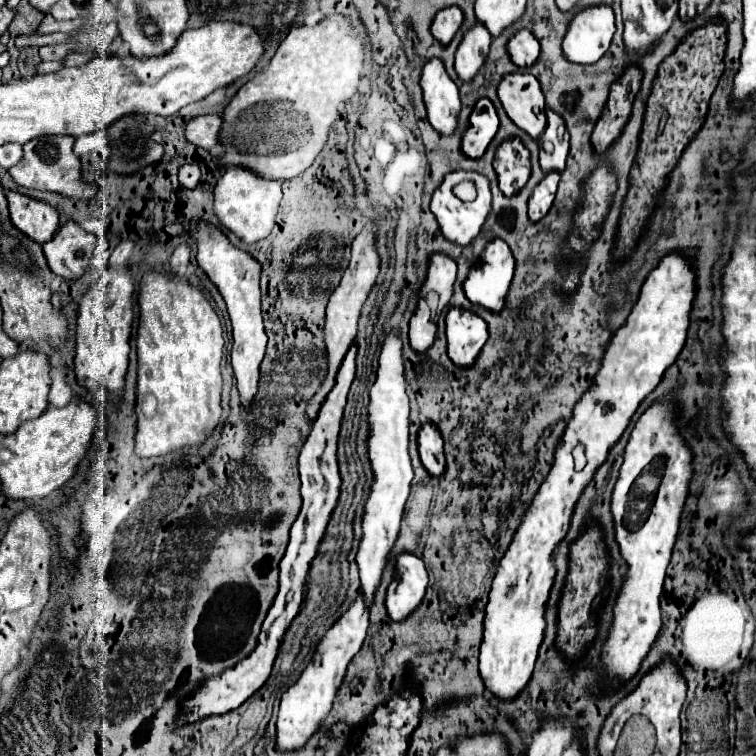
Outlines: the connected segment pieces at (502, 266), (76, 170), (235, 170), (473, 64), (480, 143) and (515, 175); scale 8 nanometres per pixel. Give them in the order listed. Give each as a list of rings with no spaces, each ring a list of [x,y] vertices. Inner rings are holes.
[[[493,240],[485,252],[481,254],[481,260],[471,268],[467,280],[463,282],[463,290],[467,294],[467,298],[477,304],[477,306],[485,306],[491,312],[501,312],[503,304],[507,300],[507,292],[513,280],[513,272],[515,272],[515,258],[509,250],[509,246],[503,240]]]
[[[41,136],[23,146],[23,158],[19,164],[9,168],[13,180],[25,188],[59,192],[71,198],[91,198],[95,188],[81,182],[81,162],[73,154],[73,136]]]
[[[227,166],[215,186],[215,204],[213,210],[221,224],[237,234],[247,244],[257,242],[265,238],[271,228],[275,226],[277,208],[281,202],[281,182],[279,180],[267,180],[259,176],[257,172],[239,168],[239,166]]]
[[[475,24],[469,32],[465,32],[457,54],[455,54],[455,72],[463,82],[471,82],[477,72],[483,68],[491,46],[491,34],[483,24]]]
[[[481,98],[477,106],[473,108],[473,114],[469,118],[469,128],[463,136],[463,146],[461,150],[469,158],[479,158],[491,144],[499,130],[499,116],[489,98]]]
[[[519,138],[505,140],[495,154],[495,172],[499,176],[499,188],[505,196],[515,196],[531,176],[529,150]]]

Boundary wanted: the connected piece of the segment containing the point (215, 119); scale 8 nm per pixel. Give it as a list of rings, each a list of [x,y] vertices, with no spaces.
[[[207,114],[207,116],[197,116],[187,124],[185,136],[191,144],[197,144],[213,154],[217,154],[217,146],[221,144],[219,132],[221,132],[223,118],[217,114]]]

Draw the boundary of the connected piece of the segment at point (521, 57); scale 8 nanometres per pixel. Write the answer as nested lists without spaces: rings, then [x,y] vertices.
[[[521,30],[517,32],[507,46],[511,60],[519,66],[519,68],[529,68],[531,64],[535,64],[535,60],[539,58],[539,42],[535,40],[535,36],[529,30]]]

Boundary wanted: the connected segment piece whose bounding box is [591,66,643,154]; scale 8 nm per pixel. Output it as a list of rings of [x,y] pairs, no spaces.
[[[627,66],[623,76],[611,86],[611,94],[607,100],[607,106],[595,124],[591,144],[595,152],[603,154],[607,152],[613,142],[623,134],[623,128],[631,116],[631,106],[635,100],[635,94],[639,92],[643,72],[639,66]]]

